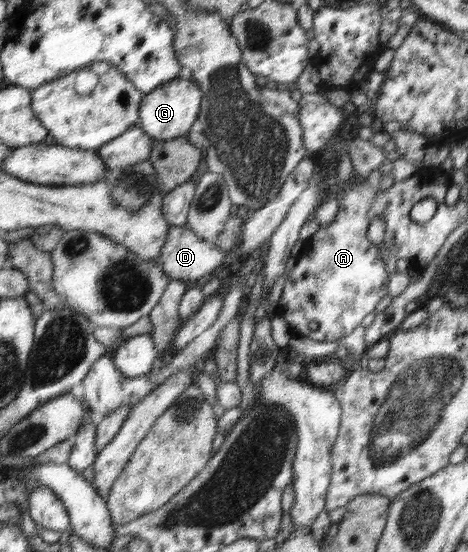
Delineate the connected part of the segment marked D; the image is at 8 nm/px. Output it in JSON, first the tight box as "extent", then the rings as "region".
{"extent":[158,224,228,285],"region":[[[183,224],[171,226],[158,262],[166,276],[192,285],[197,279],[220,267],[228,253],[215,243],[202,240]]]}

